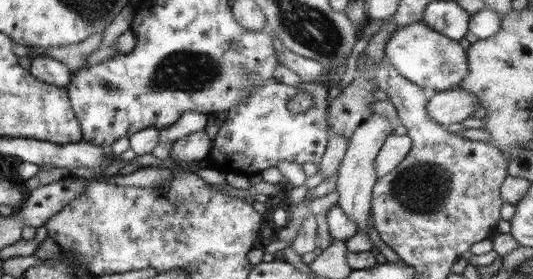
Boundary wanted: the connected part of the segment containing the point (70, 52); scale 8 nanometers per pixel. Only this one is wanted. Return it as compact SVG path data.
M97 32L83 40L82 42L54 48L39 48L30 46L30 58L39 56L51 56L62 62L68 67L71 80L74 80L75 74L87 66L87 56L90 56L95 50L98 50L103 39L103 32Z

